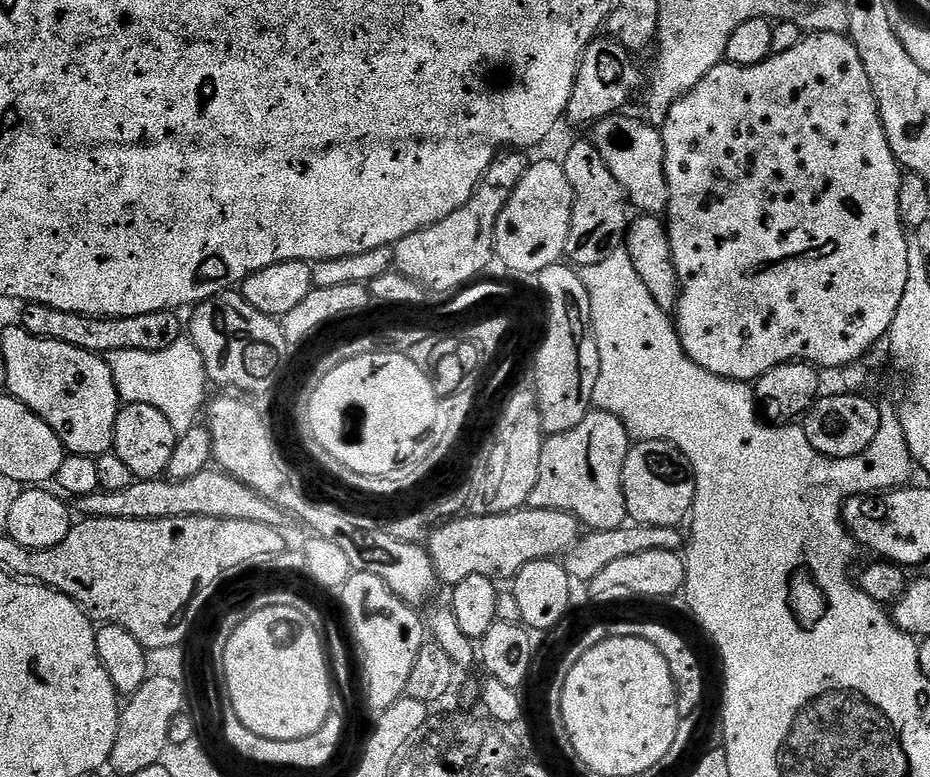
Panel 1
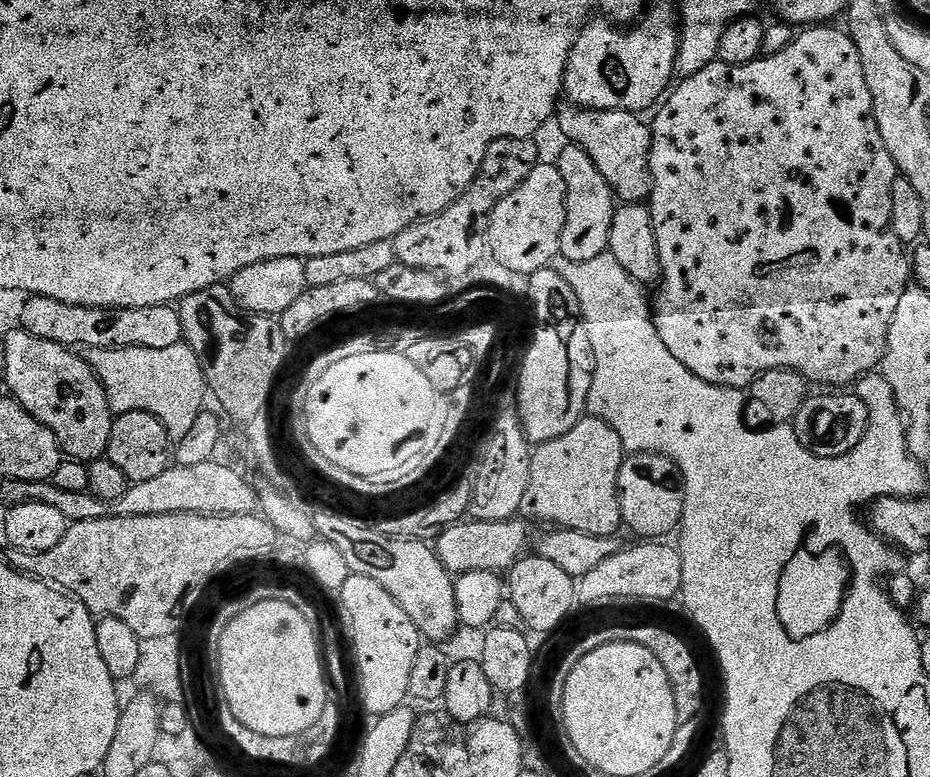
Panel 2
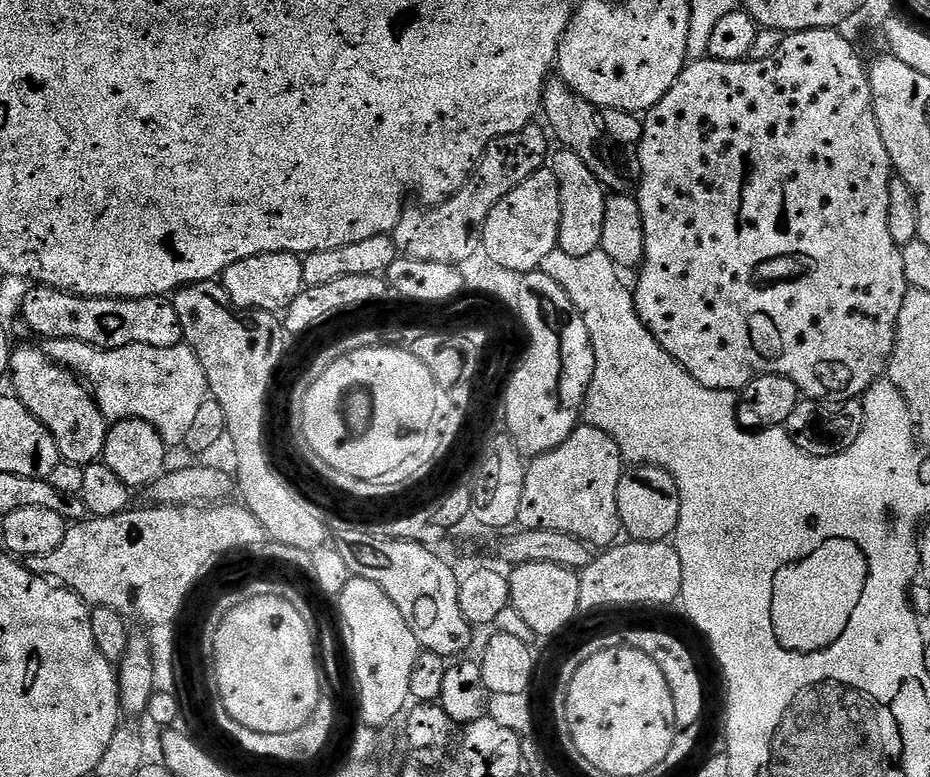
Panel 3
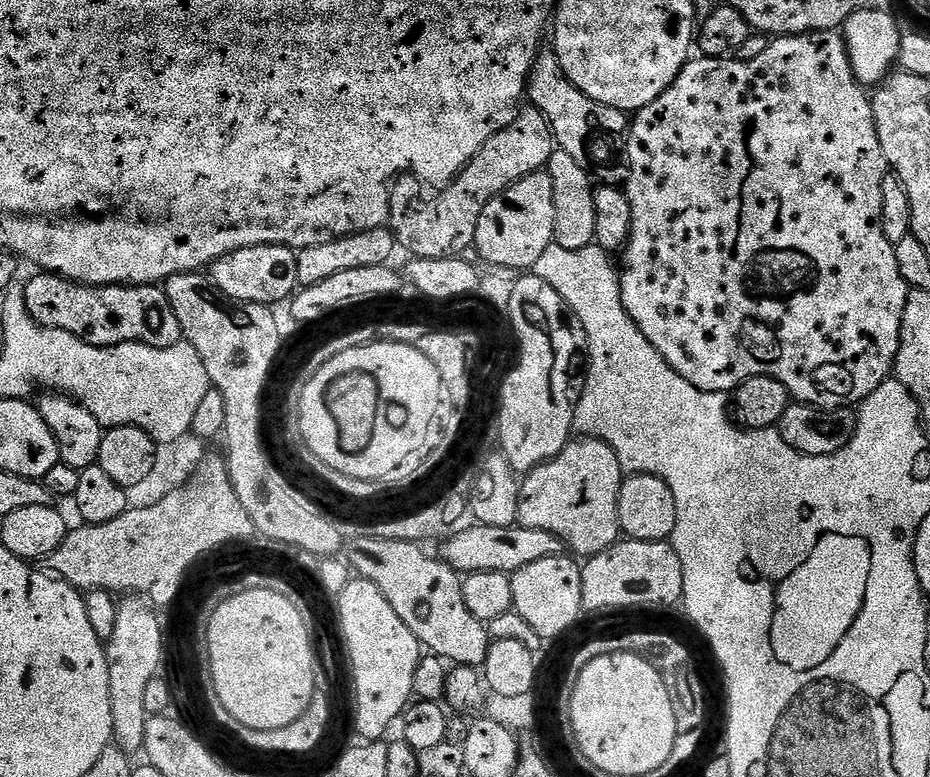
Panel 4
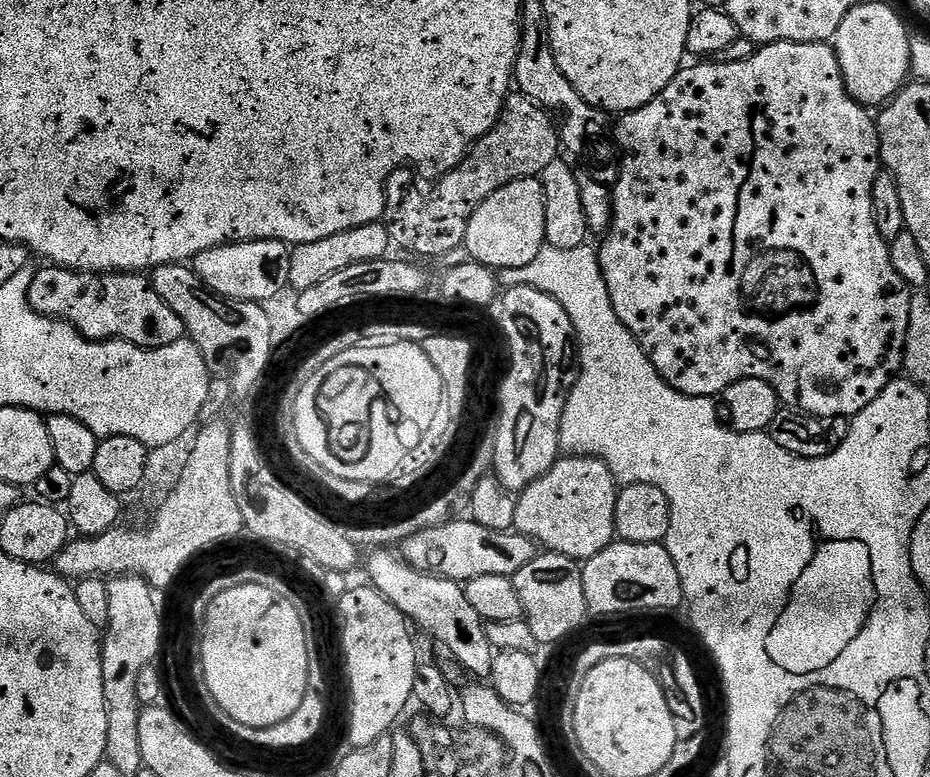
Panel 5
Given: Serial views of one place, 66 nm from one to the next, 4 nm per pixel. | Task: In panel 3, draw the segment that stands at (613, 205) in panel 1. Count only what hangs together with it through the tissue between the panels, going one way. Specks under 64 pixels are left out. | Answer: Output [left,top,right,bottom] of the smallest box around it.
[550,147,609,258]

